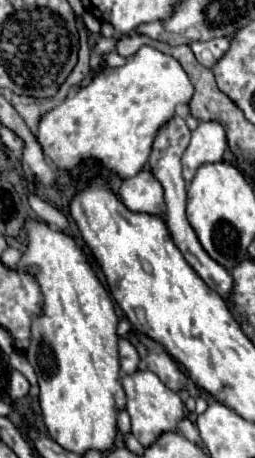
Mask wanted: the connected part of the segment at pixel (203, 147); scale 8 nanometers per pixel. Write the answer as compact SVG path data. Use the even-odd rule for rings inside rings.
M200 120L198 128L192 132L192 140L182 156L184 166L184 180L190 182L192 174L204 162L218 162L226 150L226 132L220 122L204 122Z

